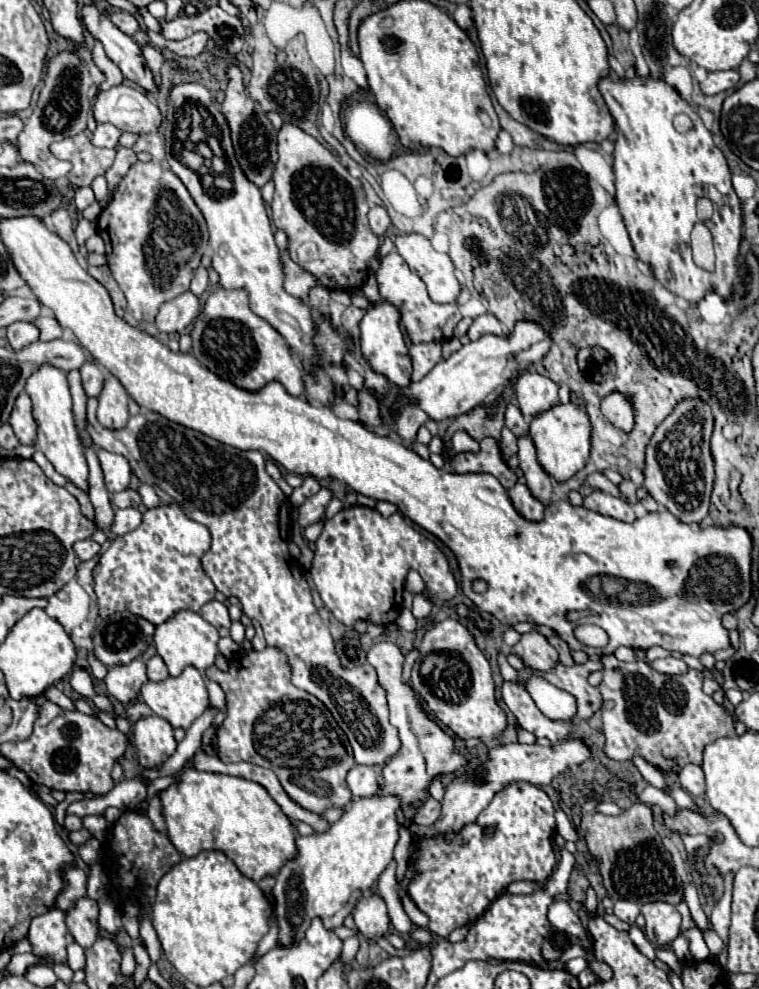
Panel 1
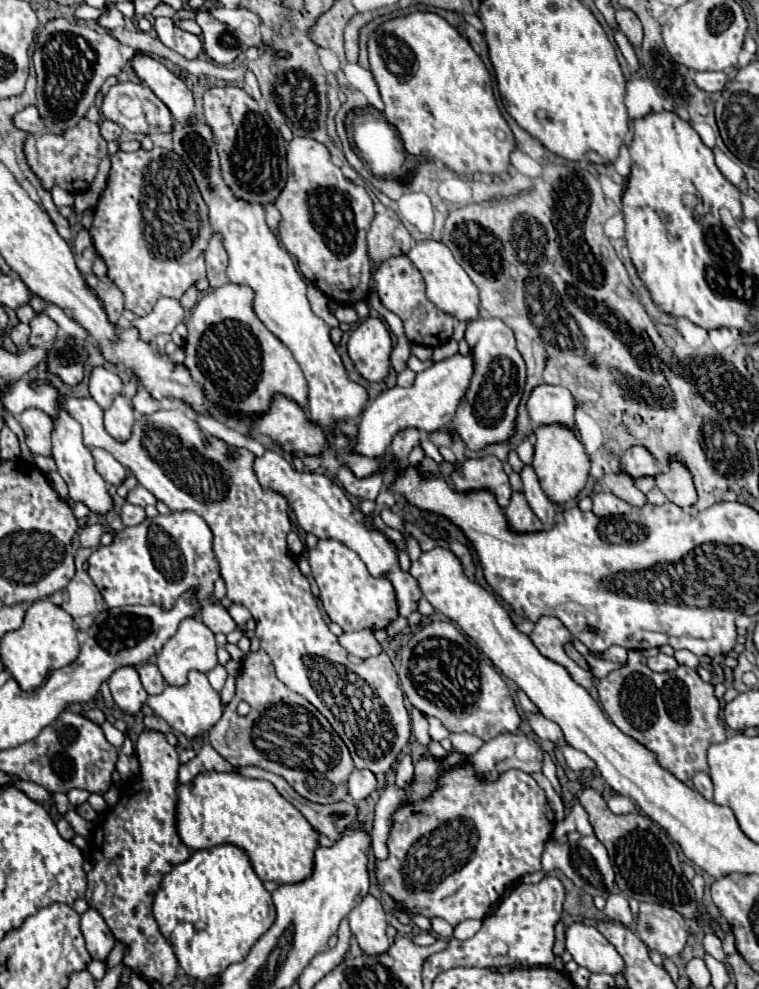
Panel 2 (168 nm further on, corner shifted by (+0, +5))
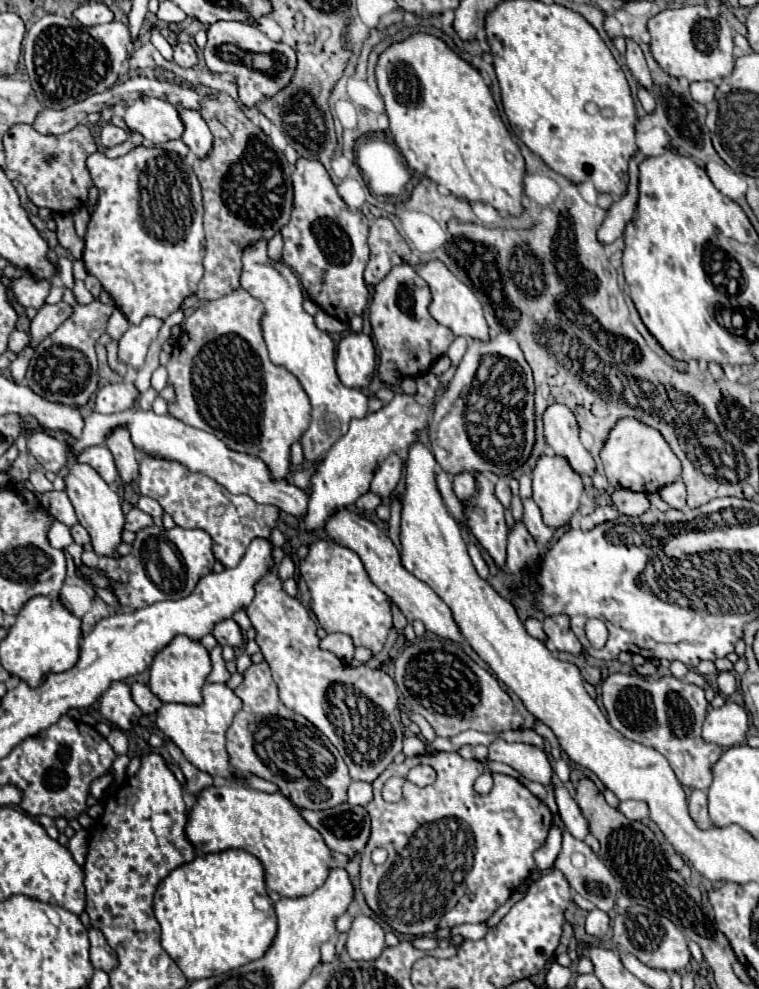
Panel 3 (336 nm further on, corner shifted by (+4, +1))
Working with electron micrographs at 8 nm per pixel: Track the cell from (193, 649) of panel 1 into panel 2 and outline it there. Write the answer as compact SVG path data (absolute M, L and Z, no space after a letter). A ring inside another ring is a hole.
M184 618L178 626L178 632L164 644L164 648L160 650L160 654L156 656L156 664L166 680L166 684L174 684L174 686L182 686L186 684L186 676L190 670L198 670L198 672L210 672L218 662L216 662L216 640L214 640L214 632L200 620L200 618Z

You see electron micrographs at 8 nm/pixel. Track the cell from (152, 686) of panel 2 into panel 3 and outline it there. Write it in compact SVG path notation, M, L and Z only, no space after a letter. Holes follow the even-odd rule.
M134 682L134 684L130 686L130 690L132 690L132 700L134 700L134 704L142 710L142 716L150 716L150 714L154 714L154 712L162 706L162 702L150 692L150 688L148 688L146 684Z

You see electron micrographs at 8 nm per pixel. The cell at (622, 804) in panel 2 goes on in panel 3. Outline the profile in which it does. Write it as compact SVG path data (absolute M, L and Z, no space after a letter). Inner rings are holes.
M626 800L626 802L620 802L618 810L624 812L626 816L630 816L630 820L644 820L644 818L650 816L648 804L642 802L642 800Z

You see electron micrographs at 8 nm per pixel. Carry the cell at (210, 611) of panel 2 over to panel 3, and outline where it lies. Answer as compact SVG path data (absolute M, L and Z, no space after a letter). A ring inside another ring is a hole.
M228 618L228 620L222 620L218 622L214 628L212 628L212 636L218 640L220 646L232 646L232 648L240 648L244 644L244 636L242 636L242 630L240 626Z

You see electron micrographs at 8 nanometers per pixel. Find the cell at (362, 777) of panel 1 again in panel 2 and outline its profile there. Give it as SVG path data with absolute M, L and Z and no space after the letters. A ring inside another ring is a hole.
M354 770L348 778L348 788L350 788L350 796L360 802L366 796L370 796L376 790L376 776L370 770Z

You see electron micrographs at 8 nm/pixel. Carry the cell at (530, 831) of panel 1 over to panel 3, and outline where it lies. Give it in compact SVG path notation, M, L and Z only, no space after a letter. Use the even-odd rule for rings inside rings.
M436 752L406 758L402 764L390 764L372 782L374 800L366 806L372 818L372 834L362 854L360 890L372 912L394 932L404 936L422 936L434 934L438 928L450 928L464 922L486 922L536 868L532 856L546 842L552 826L552 812L524 784L506 774L492 774L492 790L486 796L478 796L474 790L474 780L480 774L484 774L482 762L464 760L458 752ZM418 764L430 764L438 774L436 782L420 788L406 780L402 800L396 804L386 802L380 796L384 782L392 776L406 776L408 770ZM374 848L384 848L388 852L388 860L380 866L370 860ZM470 894L476 898L470 900Z

